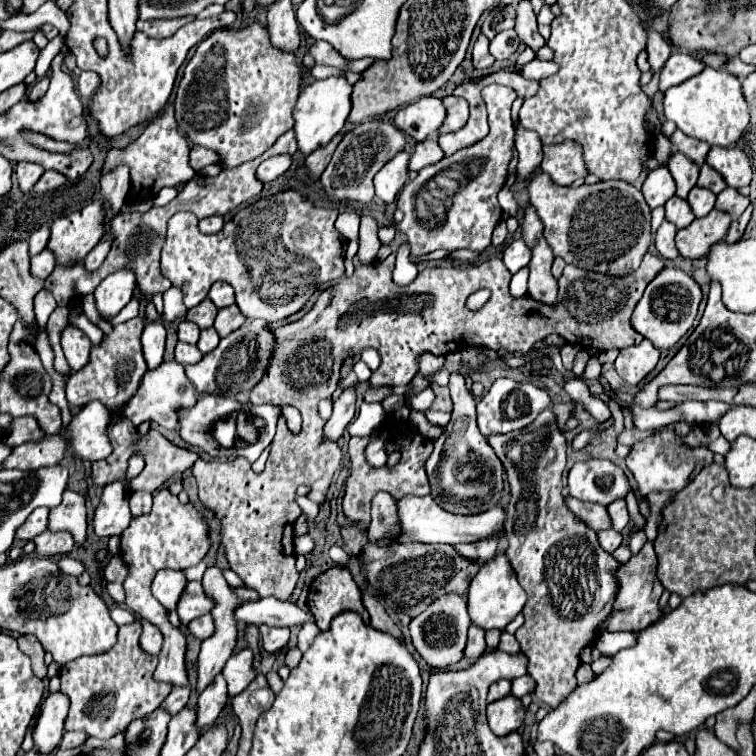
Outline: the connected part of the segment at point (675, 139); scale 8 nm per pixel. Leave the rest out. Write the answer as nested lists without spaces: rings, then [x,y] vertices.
[[[676,130],[672,136],[670,136],[670,142],[674,146],[674,150],[682,152],[684,156],[688,156],[690,160],[694,160],[698,166],[702,166],[706,162],[706,154],[710,150],[710,144],[706,142],[700,142],[696,138],[688,138],[684,132]]]

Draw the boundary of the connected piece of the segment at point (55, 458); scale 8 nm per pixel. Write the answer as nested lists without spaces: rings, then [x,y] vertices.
[[[49,436],[40,442],[28,442],[12,450],[12,454],[4,460],[4,468],[18,470],[36,470],[42,466],[56,466],[68,454],[66,438]]]

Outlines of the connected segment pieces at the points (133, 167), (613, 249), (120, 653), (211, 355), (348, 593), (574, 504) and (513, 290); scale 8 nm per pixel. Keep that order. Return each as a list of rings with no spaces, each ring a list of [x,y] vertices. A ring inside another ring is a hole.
[[[168,104],[140,134],[138,140],[134,140],[128,148],[124,150],[110,150],[106,164],[104,164],[104,174],[114,170],[118,164],[128,164],[130,166],[130,194],[128,202],[142,200],[142,198],[154,198],[160,188],[164,186],[176,186],[184,184],[194,176],[194,170],[188,164],[188,142],[186,138],[178,132],[178,122],[174,118],[174,104]]]
[[[538,172],[528,180],[528,198],[544,224],[544,238],[566,264],[584,270],[626,276],[634,272],[646,254],[650,234],[650,208],[640,190],[622,180],[604,180],[584,186],[556,186],[548,174]]]
[[[140,622],[126,624],[118,630],[118,642],[112,650],[96,656],[80,656],[60,668],[60,690],[70,698],[66,730],[84,730],[88,736],[108,740],[110,736],[126,730],[128,722],[152,714],[172,692],[174,686],[152,678],[158,656],[142,652],[138,644],[140,634]]]
[[[250,320],[234,334],[228,334],[226,338],[222,338],[218,348],[204,354],[204,358],[198,364],[186,366],[186,376],[192,380],[198,392],[222,394],[230,398],[234,398],[238,392],[250,392],[252,386],[258,384],[264,376],[274,342],[276,342],[274,334],[268,330],[264,320]]]
[[[332,566],[312,580],[308,608],[320,630],[328,630],[332,618],[344,610],[358,612],[364,622],[370,624],[360,588],[344,566]]]
[[[568,496],[566,500],[568,500],[568,502],[566,502],[568,508],[570,508],[580,520],[584,520],[590,528],[594,528],[596,532],[610,528],[606,506],[600,506],[600,504],[594,504],[594,502],[580,502],[580,500],[570,498],[570,496]]]
[[[528,267],[518,270],[518,272],[512,276],[512,282],[510,282],[509,285],[509,291],[512,296],[516,296],[516,298],[522,298],[524,294],[528,294],[528,277]]]

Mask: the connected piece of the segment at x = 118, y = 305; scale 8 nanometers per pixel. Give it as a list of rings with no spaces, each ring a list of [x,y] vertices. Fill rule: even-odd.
[[[124,268],[120,272],[112,272],[110,276],[106,276],[94,292],[100,316],[102,318],[116,316],[132,300],[134,288],[136,288],[134,270]]]

